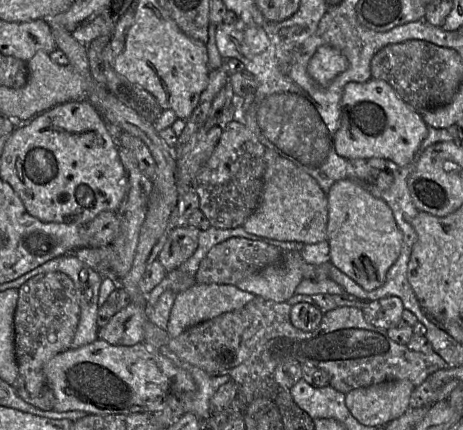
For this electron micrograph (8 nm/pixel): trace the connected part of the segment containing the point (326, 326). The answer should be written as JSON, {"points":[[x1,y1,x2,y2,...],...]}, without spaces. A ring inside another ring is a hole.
{"points":[[256,296,252,301,248,302,244,307,242,307,239,310,227,312,213,319,199,323,195,326,188,328,178,337,170,338,167,347,170,349,170,351,176,354,180,360,203,370,204,372,206,372,208,375,211,376,229,376,231,380,233,380,237,385,242,385,247,382,272,376,277,366,280,365,284,360,294,359,298,361,300,364,314,366,325,371,329,376,329,385,334,389,336,389,337,391,345,394,357,388,368,387,383,382,404,380,404,379,409,380,415,387,417,387,420,384,422,384,427,379,427,377,433,372,439,369,447,368,447,364,444,361,444,359,436,352,433,352,431,354,424,354,420,352,411,351,408,349,406,345,401,345,393,341,389,337,387,330,380,329,369,324,365,320,362,310,358,308,346,306,346,307,337,307,333,310,330,310,323,315,319,327,310,332,304,332,302,330,295,328,292,325,290,321,291,308,292,306,290,306,287,302,274,302]]}

